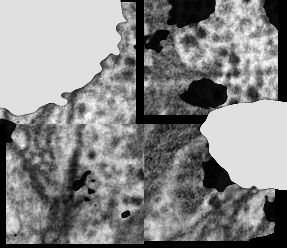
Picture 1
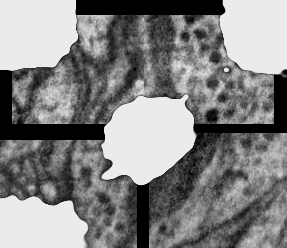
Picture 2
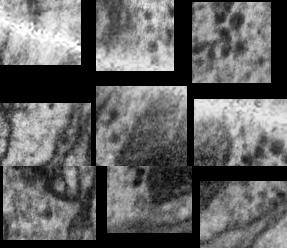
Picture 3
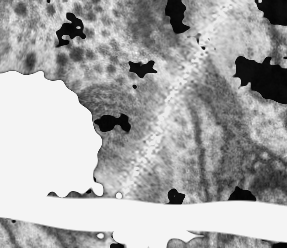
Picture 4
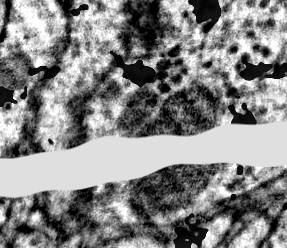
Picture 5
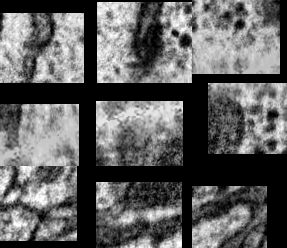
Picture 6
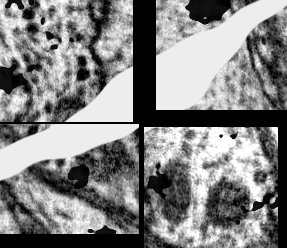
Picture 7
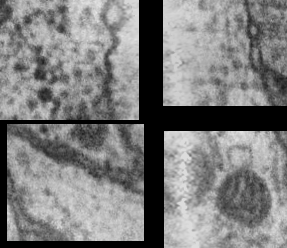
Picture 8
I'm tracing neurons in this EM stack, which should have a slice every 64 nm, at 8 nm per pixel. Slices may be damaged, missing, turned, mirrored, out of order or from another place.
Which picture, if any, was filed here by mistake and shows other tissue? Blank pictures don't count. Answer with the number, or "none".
none

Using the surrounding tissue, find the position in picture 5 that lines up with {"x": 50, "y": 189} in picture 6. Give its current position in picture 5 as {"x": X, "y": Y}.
{"x": 64, "y": 214}

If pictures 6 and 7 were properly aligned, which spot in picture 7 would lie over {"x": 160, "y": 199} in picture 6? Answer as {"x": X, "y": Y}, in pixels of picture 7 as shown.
{"x": 131, "y": 193}

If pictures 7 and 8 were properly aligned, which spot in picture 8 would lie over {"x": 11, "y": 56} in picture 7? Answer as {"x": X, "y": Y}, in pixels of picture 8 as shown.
{"x": 22, "y": 60}

